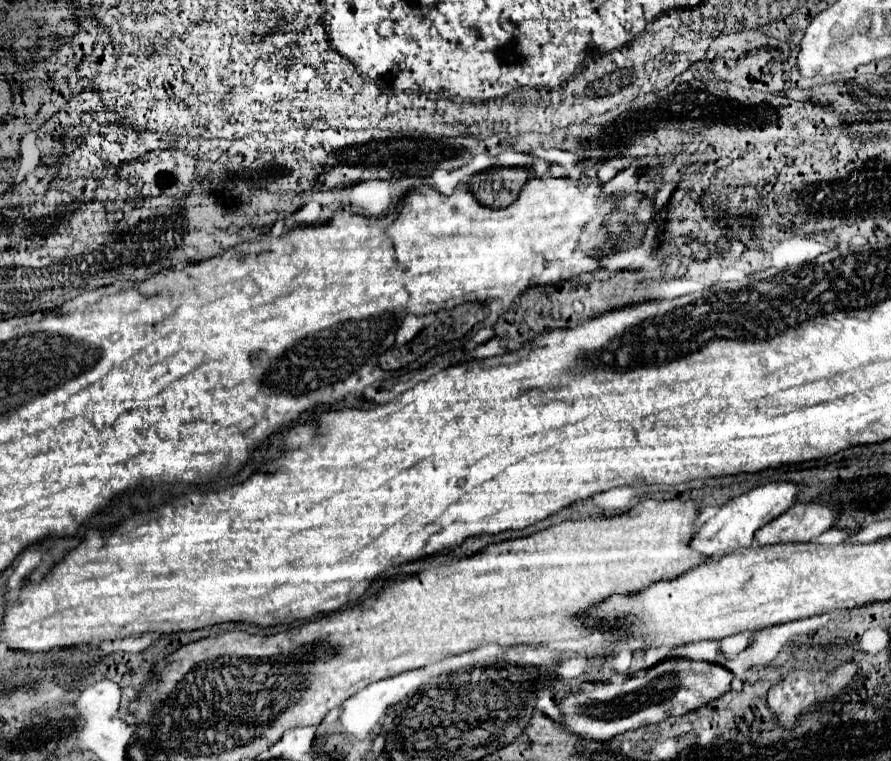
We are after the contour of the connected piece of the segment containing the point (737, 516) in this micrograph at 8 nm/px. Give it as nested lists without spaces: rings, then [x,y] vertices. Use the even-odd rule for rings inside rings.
[[[775,482],[775,484],[765,484],[759,488],[753,488],[745,494],[729,500],[725,506],[721,506],[721,510],[693,534],[693,540],[689,544],[695,552],[699,552],[699,556],[703,560],[721,558],[727,552],[737,550],[737,548],[749,548],[753,542],[753,534],[759,528],[763,528],[763,524],[767,524],[775,516],[783,514],[793,504],[797,494],[799,494],[799,486],[793,482]]]

